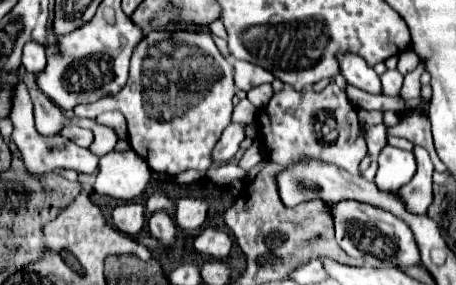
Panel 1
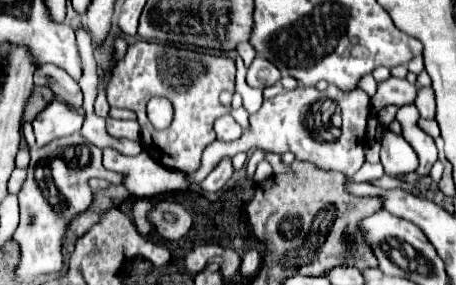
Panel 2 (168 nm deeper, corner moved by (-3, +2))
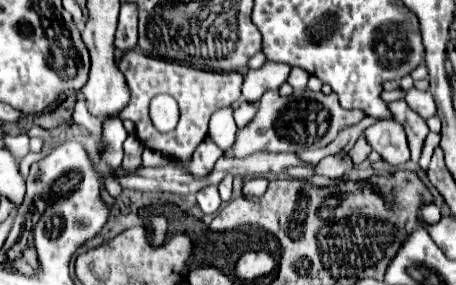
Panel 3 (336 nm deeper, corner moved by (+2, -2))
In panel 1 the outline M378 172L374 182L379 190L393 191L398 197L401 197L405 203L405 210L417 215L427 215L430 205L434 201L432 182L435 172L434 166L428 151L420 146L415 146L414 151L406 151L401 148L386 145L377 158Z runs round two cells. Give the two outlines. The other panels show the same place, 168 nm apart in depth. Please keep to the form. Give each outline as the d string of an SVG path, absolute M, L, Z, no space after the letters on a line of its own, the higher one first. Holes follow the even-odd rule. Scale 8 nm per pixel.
M386 145L377 158L374 182L379 190L397 192L414 177L417 162L414 153Z
M415 146L413 153L417 162L414 177L395 193L405 203L405 210L417 215L427 215L435 196L432 182L435 169L425 148Z

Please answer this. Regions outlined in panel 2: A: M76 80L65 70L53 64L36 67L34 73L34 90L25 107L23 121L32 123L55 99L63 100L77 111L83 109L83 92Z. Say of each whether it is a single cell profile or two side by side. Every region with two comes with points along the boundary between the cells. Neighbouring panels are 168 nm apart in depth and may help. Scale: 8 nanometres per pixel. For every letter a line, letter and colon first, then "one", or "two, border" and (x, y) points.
A: two, border (34, 87), (45, 85), (58, 98)

